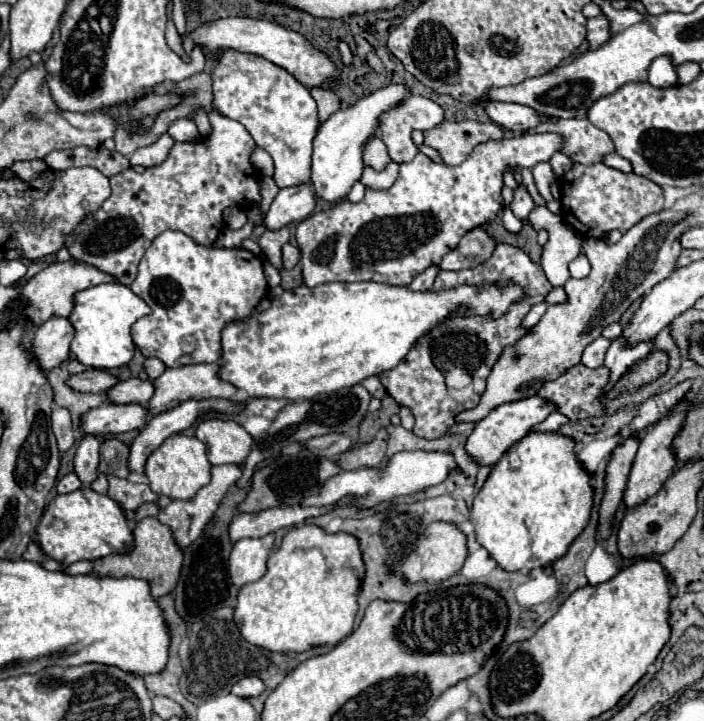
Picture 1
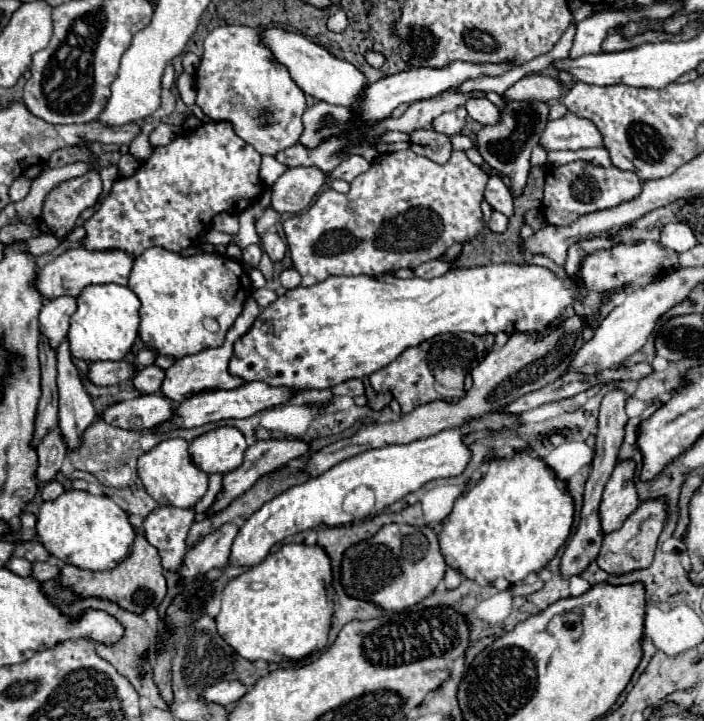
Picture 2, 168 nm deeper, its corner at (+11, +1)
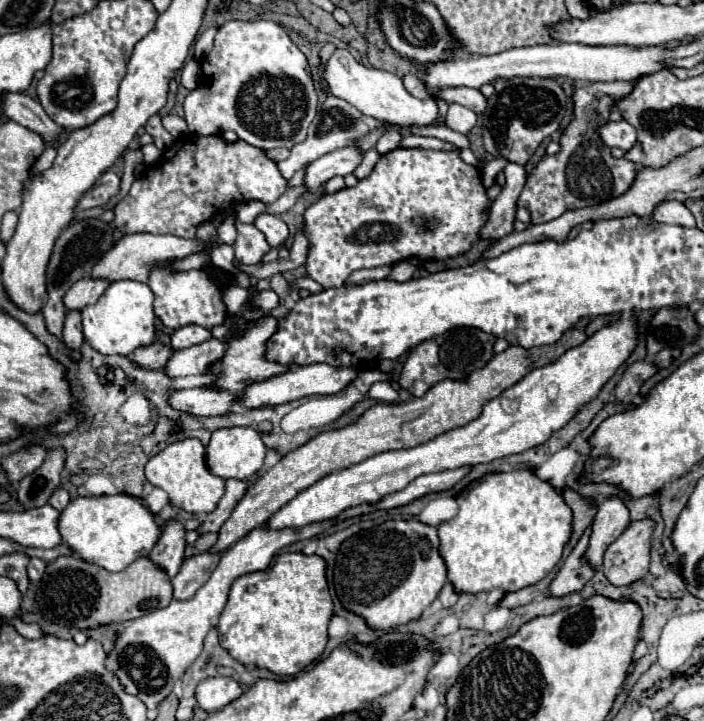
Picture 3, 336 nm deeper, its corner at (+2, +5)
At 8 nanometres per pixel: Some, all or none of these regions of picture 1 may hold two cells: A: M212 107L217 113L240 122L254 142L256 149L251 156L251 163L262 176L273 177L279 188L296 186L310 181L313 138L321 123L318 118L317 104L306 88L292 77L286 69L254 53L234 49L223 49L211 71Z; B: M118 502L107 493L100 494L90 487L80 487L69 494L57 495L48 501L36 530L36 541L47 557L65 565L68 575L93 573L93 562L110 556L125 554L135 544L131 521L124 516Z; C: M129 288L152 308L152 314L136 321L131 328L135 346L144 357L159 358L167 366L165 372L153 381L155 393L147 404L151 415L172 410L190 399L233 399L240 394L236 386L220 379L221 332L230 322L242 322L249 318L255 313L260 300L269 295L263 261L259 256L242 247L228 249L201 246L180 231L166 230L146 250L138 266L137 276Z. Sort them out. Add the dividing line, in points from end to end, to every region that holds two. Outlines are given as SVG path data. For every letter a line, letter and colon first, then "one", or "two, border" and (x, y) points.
A: two, border (257, 147), (262, 148), (272, 158), (274, 166), (273, 176)
B: two, border (92, 562), (81, 559), (65, 565)
C: two, border (218, 362), (191, 363), (167, 368)

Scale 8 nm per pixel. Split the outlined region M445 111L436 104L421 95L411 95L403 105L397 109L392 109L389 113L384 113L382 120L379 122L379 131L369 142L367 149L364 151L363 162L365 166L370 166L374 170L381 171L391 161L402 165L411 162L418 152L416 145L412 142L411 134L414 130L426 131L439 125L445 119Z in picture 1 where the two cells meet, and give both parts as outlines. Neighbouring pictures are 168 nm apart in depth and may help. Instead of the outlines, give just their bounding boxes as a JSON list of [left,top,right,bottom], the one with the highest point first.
[[378,94,445,165],[363,135,391,171]]

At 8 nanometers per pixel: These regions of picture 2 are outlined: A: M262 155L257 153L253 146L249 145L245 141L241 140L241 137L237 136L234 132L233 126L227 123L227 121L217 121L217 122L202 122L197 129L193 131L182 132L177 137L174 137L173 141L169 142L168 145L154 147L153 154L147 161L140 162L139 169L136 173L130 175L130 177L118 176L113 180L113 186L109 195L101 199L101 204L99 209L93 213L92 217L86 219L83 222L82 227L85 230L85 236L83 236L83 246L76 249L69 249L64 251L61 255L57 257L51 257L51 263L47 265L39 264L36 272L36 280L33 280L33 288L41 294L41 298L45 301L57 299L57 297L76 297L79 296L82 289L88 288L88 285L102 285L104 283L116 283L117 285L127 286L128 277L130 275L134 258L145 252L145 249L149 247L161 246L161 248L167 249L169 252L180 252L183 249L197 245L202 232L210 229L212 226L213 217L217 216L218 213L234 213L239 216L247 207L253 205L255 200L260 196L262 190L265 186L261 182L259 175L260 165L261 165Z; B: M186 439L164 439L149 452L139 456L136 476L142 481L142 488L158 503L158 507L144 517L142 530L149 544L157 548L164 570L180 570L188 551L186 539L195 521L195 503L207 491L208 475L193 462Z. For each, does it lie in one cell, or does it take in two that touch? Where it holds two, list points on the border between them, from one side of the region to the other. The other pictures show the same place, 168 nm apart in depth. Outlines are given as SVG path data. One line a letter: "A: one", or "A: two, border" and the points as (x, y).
A: two, border (82, 248), (89, 250), (120, 249), (133, 258)
B: two, border (158, 506), (172, 505), (183, 508), (194, 506)

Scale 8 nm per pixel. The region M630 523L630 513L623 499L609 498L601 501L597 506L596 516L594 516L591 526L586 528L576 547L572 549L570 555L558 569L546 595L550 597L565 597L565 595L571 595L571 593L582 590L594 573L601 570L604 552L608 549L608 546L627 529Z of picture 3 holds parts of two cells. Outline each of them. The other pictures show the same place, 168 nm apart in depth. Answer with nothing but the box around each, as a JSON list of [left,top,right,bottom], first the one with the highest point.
[[584,498,630,571],[547,528,595,597]]

